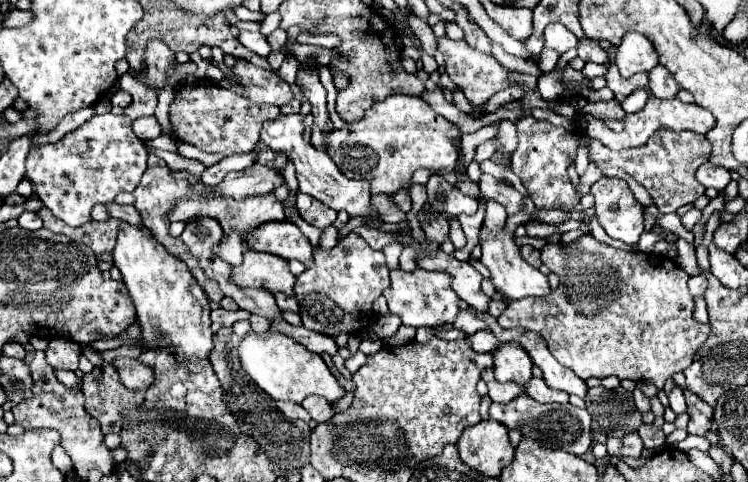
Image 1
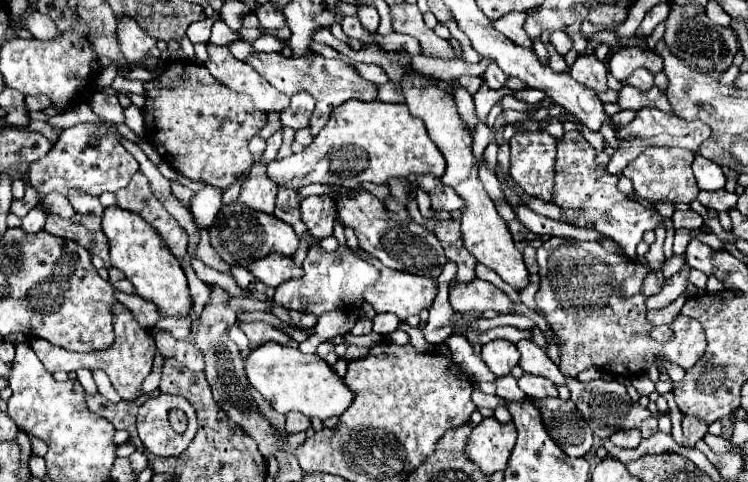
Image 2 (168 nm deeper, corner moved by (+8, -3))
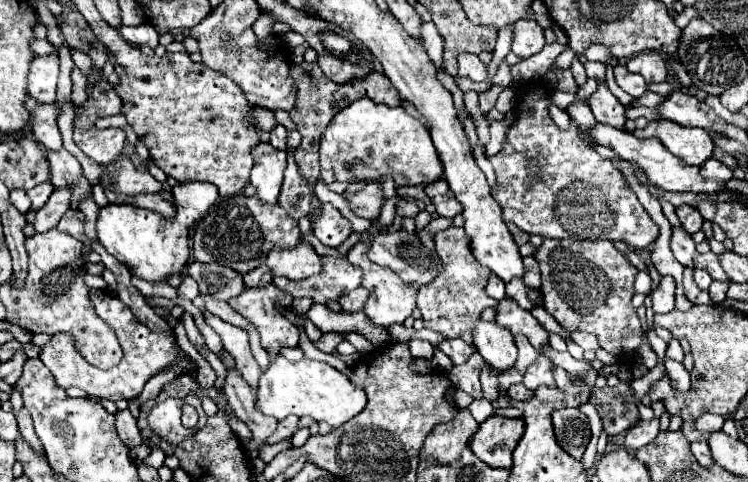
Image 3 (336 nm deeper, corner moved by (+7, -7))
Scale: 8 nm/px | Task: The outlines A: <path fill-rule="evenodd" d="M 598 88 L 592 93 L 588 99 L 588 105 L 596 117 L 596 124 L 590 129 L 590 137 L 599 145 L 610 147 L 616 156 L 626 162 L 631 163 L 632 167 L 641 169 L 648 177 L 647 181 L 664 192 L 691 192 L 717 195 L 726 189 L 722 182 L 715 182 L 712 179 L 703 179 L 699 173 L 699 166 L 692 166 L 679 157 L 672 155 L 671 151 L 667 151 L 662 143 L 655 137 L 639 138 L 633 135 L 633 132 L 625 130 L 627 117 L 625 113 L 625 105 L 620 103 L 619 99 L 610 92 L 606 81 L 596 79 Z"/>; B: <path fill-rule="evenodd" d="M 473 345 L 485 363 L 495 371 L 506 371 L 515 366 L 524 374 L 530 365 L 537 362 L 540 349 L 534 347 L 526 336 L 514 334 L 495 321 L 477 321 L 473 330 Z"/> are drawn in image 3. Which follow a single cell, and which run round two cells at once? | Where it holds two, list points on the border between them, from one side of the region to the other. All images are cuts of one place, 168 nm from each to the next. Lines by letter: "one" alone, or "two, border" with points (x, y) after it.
A: two, border (597, 122), (606, 122), (624, 130)
B: two, border (514, 334), (513, 339), (517, 348), (515, 365)

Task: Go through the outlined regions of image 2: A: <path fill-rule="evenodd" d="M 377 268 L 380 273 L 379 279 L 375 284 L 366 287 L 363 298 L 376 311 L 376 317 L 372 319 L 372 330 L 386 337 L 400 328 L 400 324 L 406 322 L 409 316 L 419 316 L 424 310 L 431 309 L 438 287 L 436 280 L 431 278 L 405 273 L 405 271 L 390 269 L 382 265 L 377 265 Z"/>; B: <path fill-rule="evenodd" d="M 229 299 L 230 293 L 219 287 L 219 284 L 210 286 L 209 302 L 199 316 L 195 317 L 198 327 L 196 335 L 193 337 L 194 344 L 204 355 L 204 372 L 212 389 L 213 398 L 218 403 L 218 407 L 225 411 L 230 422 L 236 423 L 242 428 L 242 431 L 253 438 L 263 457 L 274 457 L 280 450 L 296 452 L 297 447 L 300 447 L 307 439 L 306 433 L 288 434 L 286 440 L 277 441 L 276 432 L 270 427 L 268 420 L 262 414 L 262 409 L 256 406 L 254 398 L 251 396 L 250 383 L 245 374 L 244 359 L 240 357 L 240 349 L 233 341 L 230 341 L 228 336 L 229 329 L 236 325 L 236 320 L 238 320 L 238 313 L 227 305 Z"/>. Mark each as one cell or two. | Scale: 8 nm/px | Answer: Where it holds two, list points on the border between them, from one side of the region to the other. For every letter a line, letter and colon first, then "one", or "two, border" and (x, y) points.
A: two, border (376, 314), (390, 312), (402, 321)
B: one

